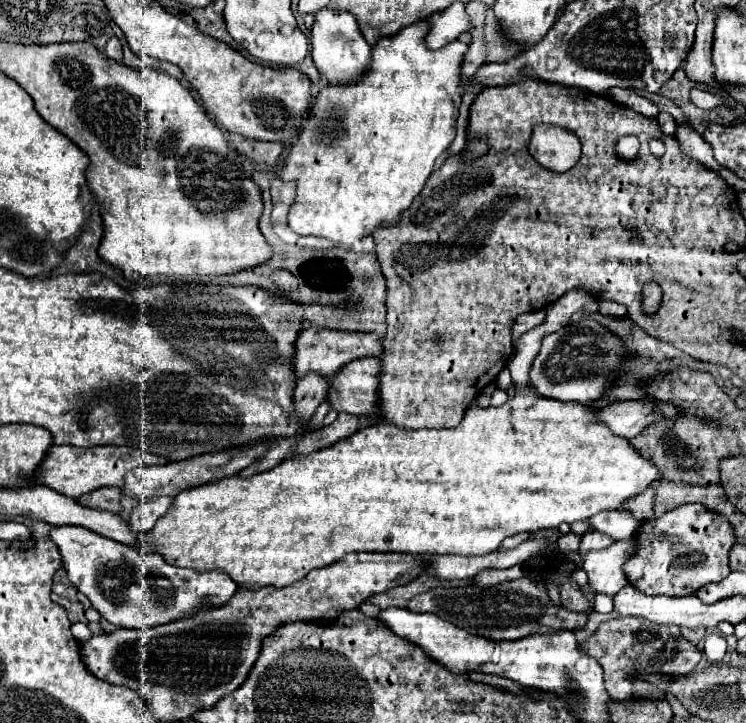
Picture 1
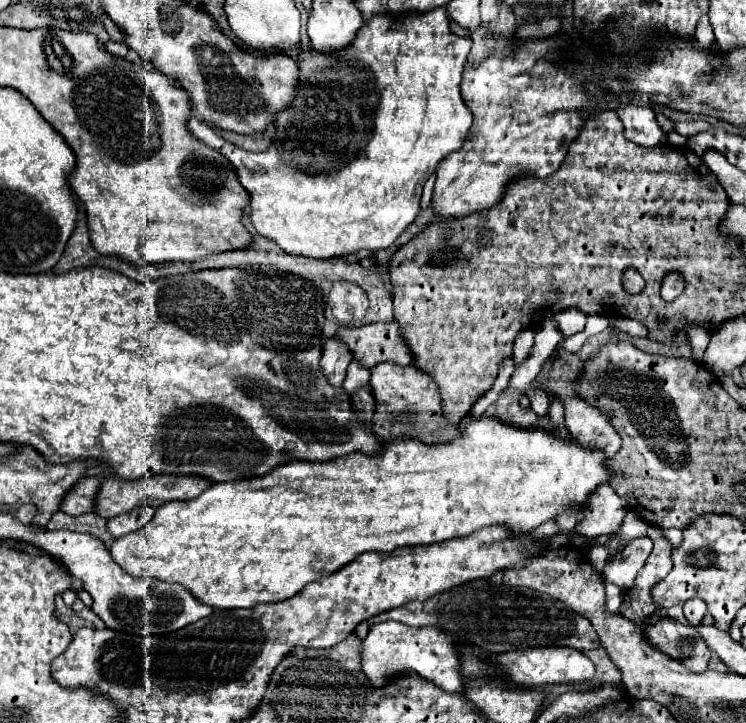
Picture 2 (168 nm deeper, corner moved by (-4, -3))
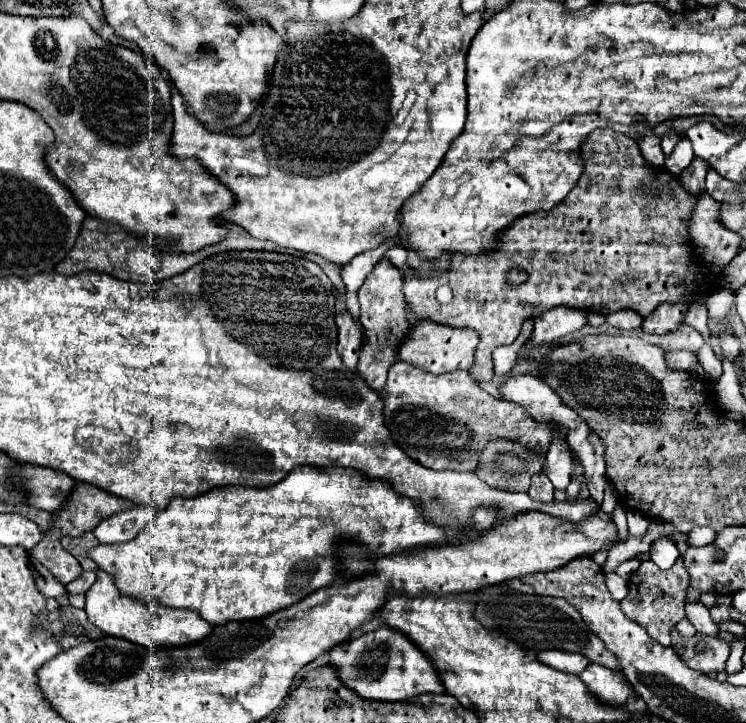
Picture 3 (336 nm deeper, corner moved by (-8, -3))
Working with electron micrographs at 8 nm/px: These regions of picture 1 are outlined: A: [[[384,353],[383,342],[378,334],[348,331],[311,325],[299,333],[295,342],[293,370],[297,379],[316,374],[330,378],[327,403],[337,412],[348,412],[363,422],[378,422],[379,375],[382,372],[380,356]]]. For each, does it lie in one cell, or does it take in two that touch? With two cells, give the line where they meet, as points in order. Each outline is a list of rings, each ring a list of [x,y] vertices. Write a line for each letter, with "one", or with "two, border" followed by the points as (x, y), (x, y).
A: two, border (379, 357), (367, 356), (352, 359), (330, 378)

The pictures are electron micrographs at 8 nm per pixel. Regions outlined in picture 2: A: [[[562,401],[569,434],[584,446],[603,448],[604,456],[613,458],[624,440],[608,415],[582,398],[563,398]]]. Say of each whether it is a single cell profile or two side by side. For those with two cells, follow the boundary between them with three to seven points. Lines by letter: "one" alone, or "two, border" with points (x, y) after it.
A: one

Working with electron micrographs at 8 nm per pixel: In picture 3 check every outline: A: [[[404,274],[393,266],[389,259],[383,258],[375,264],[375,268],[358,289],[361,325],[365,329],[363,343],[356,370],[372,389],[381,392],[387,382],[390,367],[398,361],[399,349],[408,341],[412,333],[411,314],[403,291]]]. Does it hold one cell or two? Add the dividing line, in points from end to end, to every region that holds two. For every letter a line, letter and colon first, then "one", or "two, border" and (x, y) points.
A: one

